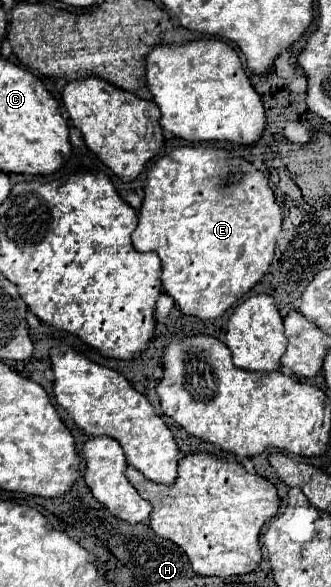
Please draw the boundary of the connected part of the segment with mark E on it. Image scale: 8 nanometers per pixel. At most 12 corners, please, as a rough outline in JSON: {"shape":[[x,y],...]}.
{"shape":[[224,148],[152,162],[134,248],[186,316],[268,272],[282,216]]}

